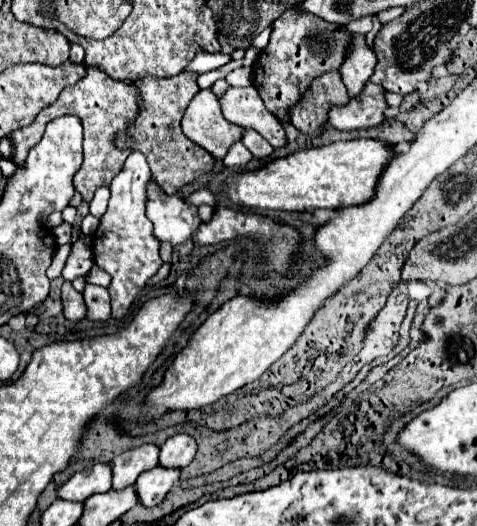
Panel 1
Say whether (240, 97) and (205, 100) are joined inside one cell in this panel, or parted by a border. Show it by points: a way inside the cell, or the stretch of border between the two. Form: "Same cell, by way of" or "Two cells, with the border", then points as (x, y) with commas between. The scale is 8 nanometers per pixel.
Two cells, with the border (219, 100), (221, 104), (221, 111), (224, 115), (224, 118), (226, 118), (226, 120), (229, 120), (231, 123), (237, 124), (239, 127), (245, 129)

